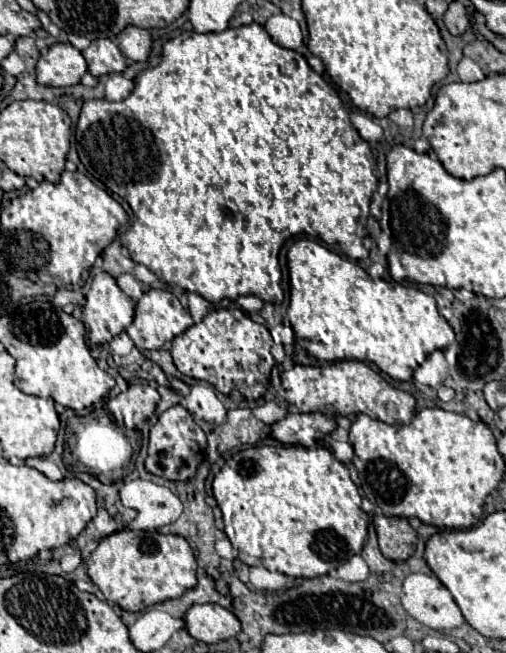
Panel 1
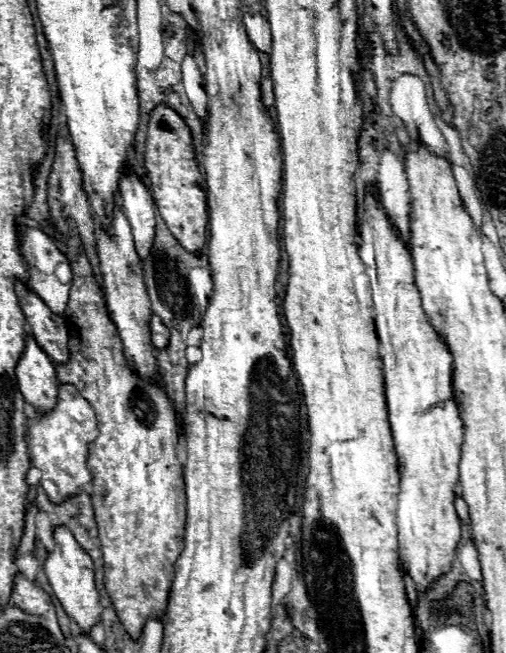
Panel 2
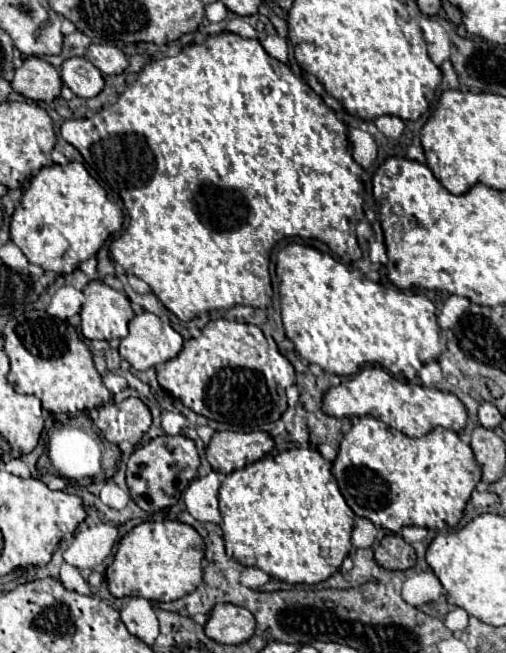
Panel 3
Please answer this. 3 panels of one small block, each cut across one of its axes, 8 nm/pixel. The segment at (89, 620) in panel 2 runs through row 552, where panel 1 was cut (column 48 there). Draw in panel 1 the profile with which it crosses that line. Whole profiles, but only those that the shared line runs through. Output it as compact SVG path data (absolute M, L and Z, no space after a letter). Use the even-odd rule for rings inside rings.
M52 44L36 64L36 82L42 86L74 86L88 72L80 50L70 44Z

